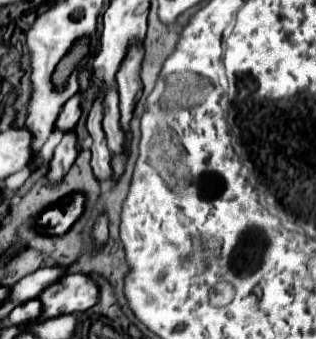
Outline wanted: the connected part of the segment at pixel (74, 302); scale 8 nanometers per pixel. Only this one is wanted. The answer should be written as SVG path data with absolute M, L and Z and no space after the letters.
M67 275L45 287L37 299L41 301L41 315L31 323L43 323L51 317L89 309L97 303L99 293L97 285L87 275Z

